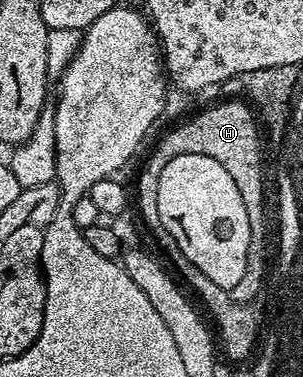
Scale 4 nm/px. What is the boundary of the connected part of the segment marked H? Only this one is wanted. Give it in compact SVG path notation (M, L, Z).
M228 98L221 104L212 104L209 108L201 110L197 116L181 122L177 128L172 128L156 144L156 149L148 156L140 177L136 180L134 188L134 204L140 207L140 216L144 224L154 230L160 228L158 218L158 178L162 178L162 170L166 170L166 162L170 158L178 158L178 154L206 154L206 158L214 158L226 169L226 174L235 177L243 193L248 213L251 213L252 231L254 235L254 248L251 251L251 267L245 276L244 283L237 289L241 298L252 295L256 290L255 284L259 279L261 265L261 213L260 213L260 176L259 160L257 160L256 131L253 131L253 122L249 119L248 112L240 107L234 98Z

